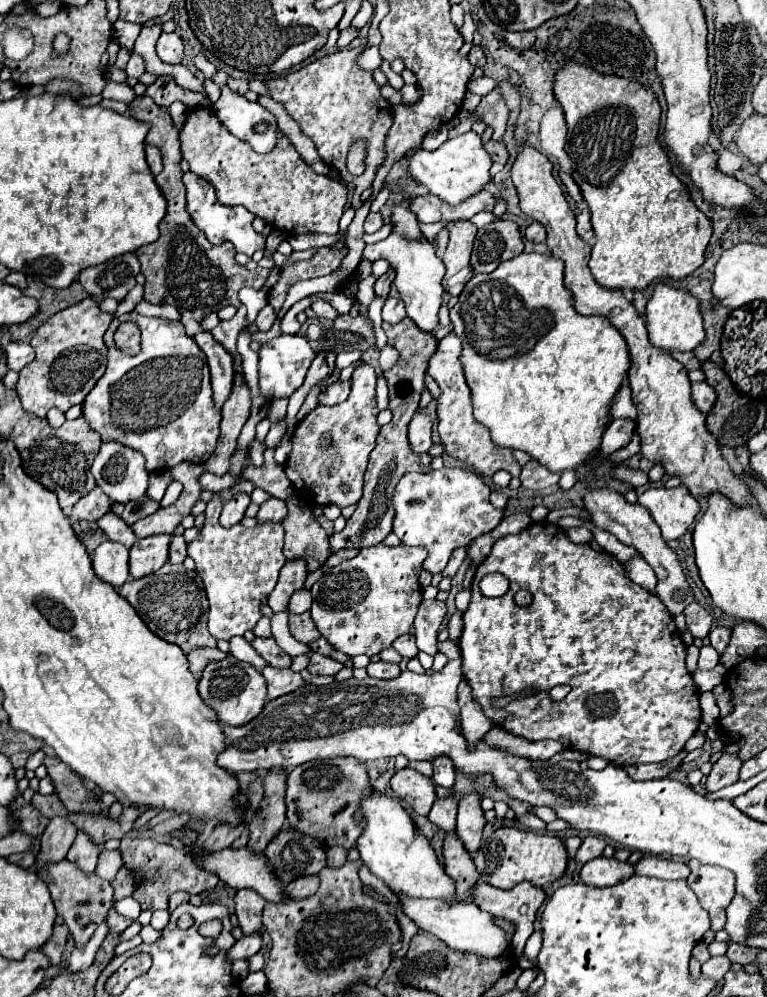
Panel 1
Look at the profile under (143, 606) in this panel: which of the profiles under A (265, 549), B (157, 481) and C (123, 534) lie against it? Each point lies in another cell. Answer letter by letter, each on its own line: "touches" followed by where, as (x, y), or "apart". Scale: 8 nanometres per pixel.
A: touches (208, 604)
B: apart
C: apart

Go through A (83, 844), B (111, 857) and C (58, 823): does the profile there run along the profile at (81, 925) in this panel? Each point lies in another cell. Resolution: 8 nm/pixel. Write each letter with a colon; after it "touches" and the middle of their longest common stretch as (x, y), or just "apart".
A: touches (77, 866)
B: touches (101, 877)
C: touches (51, 862)

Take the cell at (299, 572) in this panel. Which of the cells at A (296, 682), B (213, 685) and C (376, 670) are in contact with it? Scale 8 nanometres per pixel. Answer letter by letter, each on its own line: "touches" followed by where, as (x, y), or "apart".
A: apart
B: apart
C: apart

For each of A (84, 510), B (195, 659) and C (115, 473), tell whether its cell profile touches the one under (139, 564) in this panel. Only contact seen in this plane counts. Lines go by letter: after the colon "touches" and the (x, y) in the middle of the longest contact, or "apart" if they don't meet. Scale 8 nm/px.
A: apart
B: apart
C: apart

